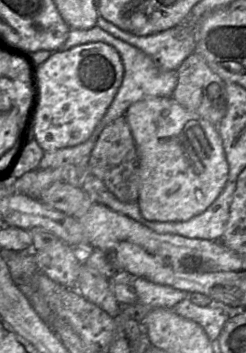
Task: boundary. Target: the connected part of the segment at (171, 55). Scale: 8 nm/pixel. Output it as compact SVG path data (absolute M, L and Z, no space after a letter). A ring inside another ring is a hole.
M101 16L96 26L149 55L162 70L177 70L195 48L194 30L184 21L158 33L137 36L124 31Z

